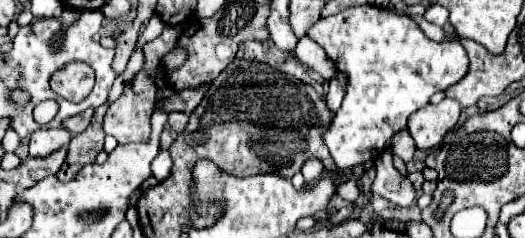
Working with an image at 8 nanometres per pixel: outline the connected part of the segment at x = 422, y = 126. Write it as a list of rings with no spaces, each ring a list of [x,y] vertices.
[[[443,99],[439,105],[427,103],[425,109],[415,111],[409,117],[409,133],[417,145],[417,149],[431,149],[453,125],[457,123],[461,113],[461,105],[455,99]]]

